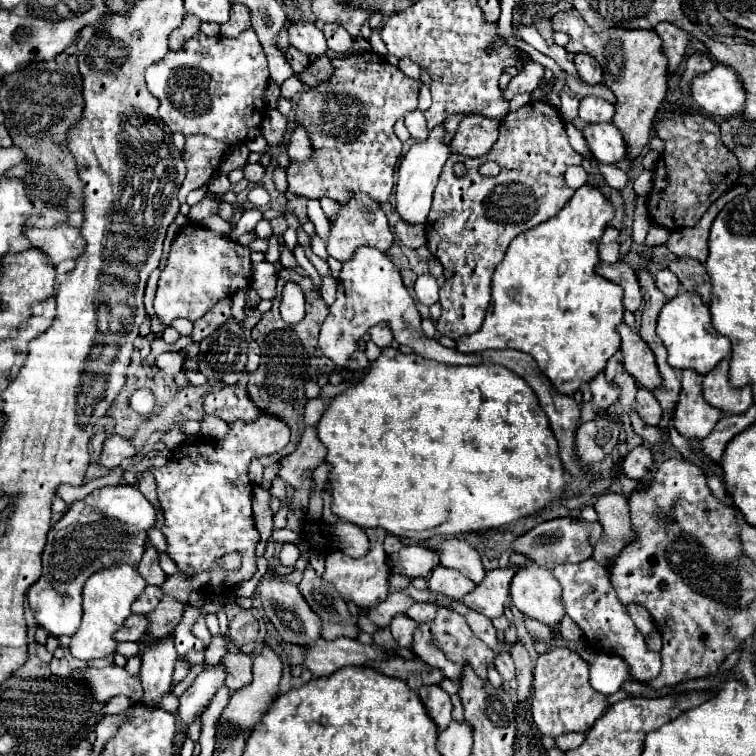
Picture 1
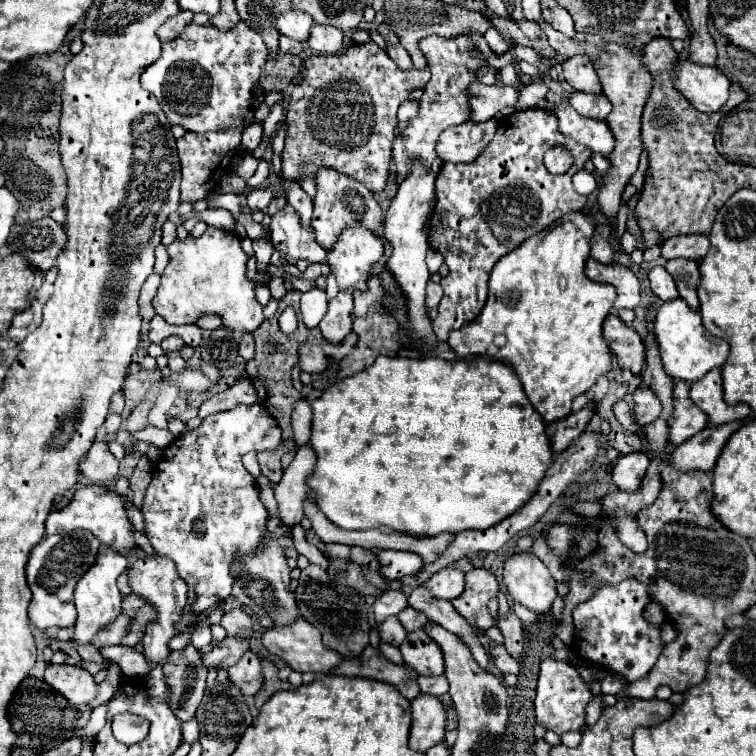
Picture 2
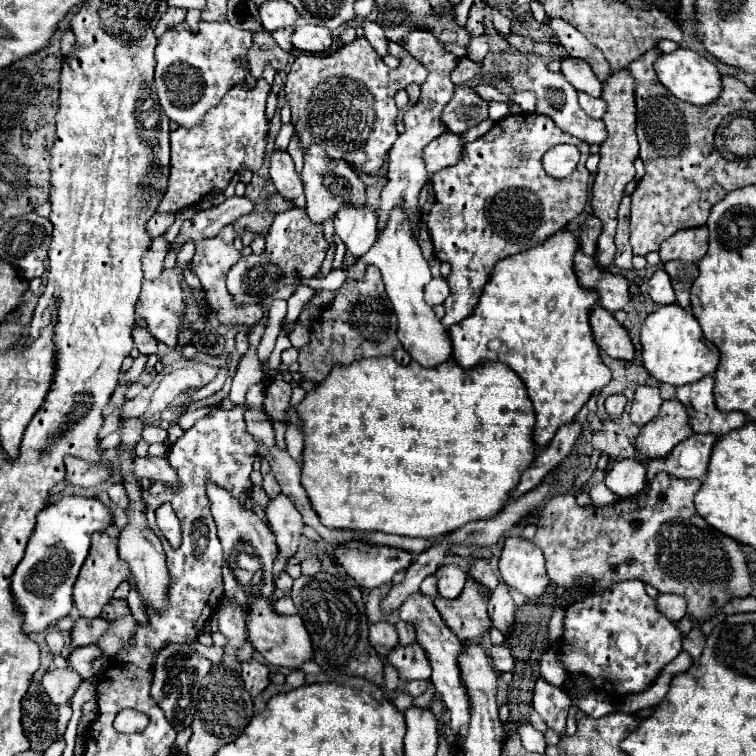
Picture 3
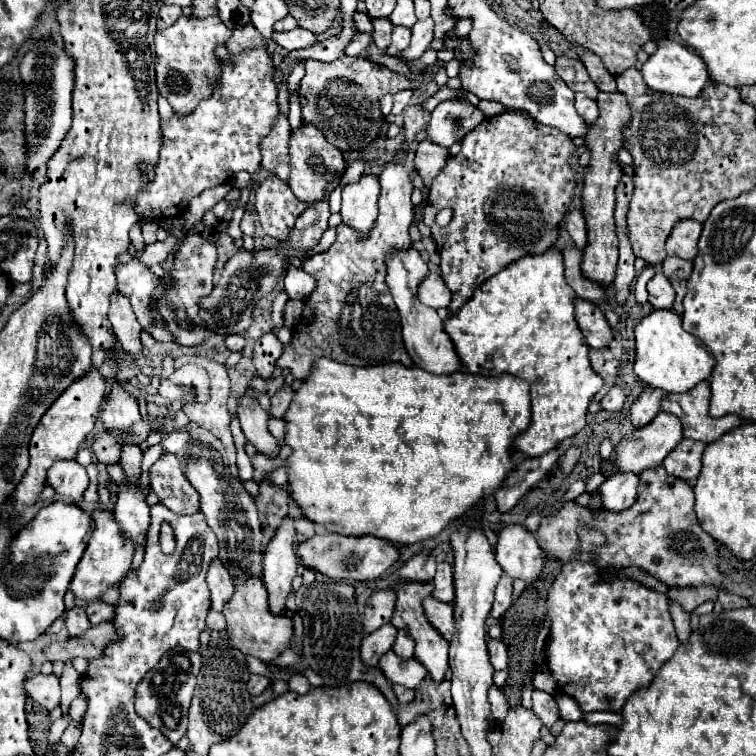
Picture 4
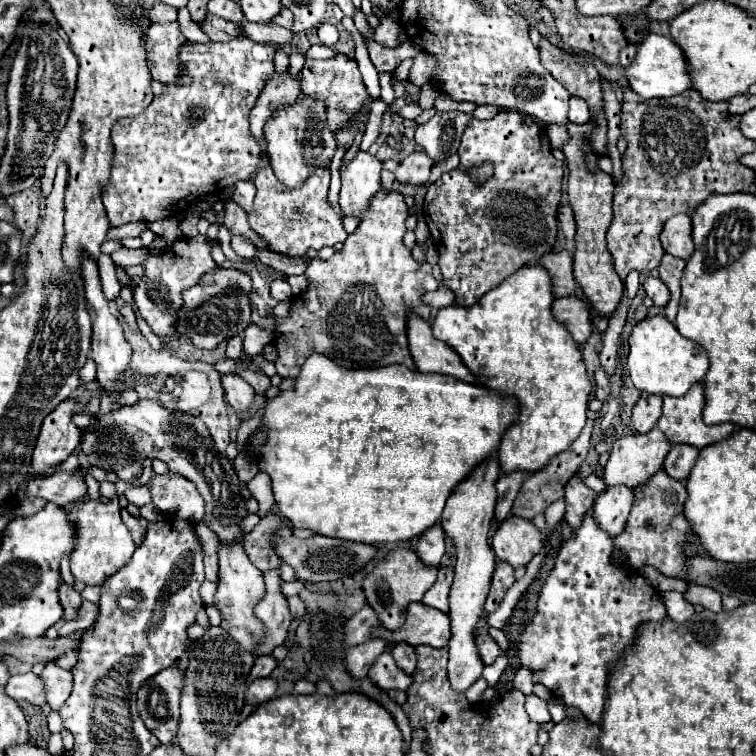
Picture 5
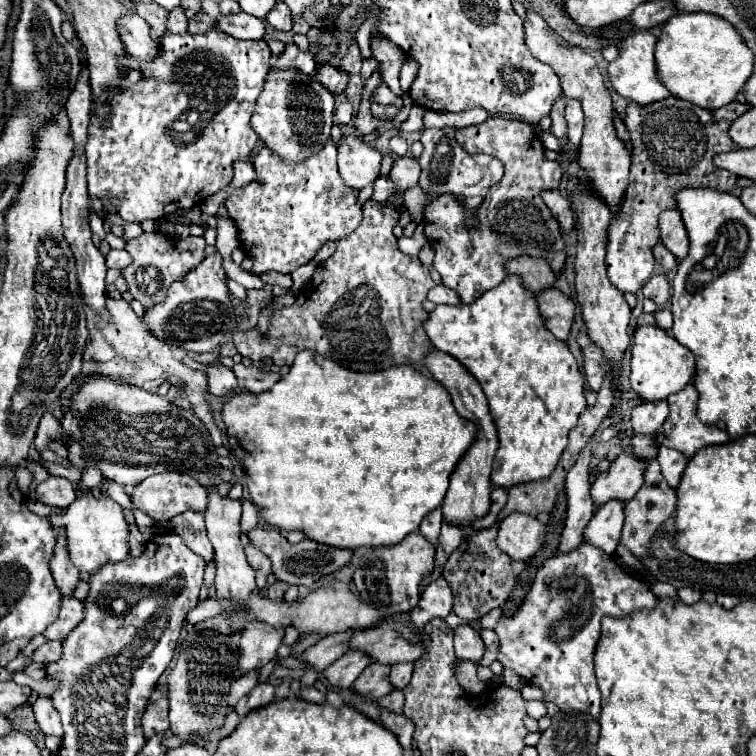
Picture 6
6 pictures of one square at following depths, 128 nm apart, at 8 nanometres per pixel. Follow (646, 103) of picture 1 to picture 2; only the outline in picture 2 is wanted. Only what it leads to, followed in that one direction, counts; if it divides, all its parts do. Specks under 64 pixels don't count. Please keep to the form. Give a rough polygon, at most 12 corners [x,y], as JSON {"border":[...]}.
{"border":[[538,26],[566,58],[586,54],[612,102],[616,146],[598,190],[612,222],[642,154],[640,118],[652,90],[642,52],[596,34]]}

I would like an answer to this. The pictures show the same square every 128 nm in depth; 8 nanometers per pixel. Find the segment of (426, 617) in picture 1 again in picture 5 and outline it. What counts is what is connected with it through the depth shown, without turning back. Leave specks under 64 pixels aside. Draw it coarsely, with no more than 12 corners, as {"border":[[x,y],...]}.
{"border":[[408,644],[392,646],[398,668],[412,674],[416,668],[414,648]]}

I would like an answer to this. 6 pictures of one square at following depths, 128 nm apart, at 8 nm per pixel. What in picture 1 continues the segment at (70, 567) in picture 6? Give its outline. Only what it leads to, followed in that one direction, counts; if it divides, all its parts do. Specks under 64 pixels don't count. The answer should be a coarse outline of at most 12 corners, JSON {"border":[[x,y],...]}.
{"border":[[132,614],[116,632],[116,642],[138,642],[148,628],[146,616]]}

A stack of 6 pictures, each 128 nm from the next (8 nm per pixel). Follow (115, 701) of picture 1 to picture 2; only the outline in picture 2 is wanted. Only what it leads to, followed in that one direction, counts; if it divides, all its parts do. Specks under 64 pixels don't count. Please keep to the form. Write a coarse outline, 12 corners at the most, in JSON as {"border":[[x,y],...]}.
{"border":[[106,704],[94,708],[88,724],[70,737],[94,738],[106,722]]}

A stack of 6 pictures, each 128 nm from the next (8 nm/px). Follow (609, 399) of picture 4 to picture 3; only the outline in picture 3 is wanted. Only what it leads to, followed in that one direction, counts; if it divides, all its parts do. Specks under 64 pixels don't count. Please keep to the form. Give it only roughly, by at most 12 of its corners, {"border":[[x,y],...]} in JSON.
{"border":[[624,394],[608,396],[604,408],[610,416],[622,416]]}

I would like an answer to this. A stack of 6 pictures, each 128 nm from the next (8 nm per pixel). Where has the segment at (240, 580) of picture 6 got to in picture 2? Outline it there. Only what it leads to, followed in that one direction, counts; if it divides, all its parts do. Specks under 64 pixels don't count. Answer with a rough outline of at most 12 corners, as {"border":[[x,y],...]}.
{"border":[[302,616],[270,626],[262,646],[296,672],[326,674],[342,662]]}

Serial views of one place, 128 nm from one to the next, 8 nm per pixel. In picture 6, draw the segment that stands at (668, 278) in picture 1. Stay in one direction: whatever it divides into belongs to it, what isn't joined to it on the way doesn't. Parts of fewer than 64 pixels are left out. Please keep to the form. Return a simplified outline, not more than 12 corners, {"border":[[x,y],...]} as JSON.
{"border":[[666,274],[652,276],[642,292],[658,308],[668,306],[670,280]]}

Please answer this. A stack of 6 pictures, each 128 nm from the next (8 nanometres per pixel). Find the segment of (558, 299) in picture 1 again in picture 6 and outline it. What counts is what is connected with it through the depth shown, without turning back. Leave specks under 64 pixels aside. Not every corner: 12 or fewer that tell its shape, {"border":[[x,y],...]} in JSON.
{"border":[[506,276],[424,330],[480,382],[498,488],[556,468],[578,362]]}

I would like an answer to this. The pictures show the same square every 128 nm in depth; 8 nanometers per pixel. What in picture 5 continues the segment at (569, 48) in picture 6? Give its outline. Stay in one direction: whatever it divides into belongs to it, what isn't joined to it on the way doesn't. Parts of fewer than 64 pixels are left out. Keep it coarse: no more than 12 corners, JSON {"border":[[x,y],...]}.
{"border":[[540,38],[540,62],[584,98],[598,156],[608,156],[602,78],[596,66]]}

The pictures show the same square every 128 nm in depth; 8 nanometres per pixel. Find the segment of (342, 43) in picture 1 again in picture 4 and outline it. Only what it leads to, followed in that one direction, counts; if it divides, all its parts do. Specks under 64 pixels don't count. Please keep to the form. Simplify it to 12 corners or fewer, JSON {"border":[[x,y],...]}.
{"border":[[304,28],[274,32],[272,40],[284,50],[312,46],[316,36]]}

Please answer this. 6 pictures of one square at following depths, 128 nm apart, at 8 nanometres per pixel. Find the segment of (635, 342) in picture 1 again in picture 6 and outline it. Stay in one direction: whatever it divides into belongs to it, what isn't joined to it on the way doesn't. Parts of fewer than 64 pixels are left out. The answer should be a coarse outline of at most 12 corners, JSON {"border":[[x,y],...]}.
{"border":[[558,288],[536,294],[544,326],[558,338],[570,336],[574,302]]}

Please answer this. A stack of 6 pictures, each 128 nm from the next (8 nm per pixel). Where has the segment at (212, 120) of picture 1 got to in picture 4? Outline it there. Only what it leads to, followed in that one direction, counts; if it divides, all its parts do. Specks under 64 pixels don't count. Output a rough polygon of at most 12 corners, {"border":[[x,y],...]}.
{"border":[[180,16],[154,34],[158,92],[180,116],[210,98],[232,30]]}

